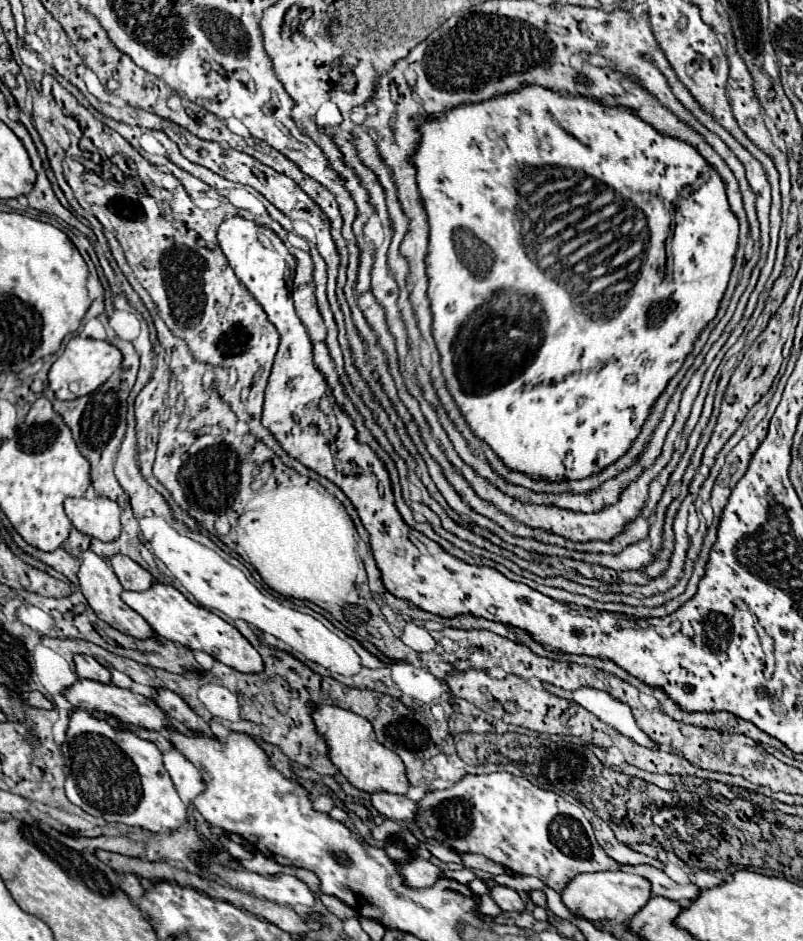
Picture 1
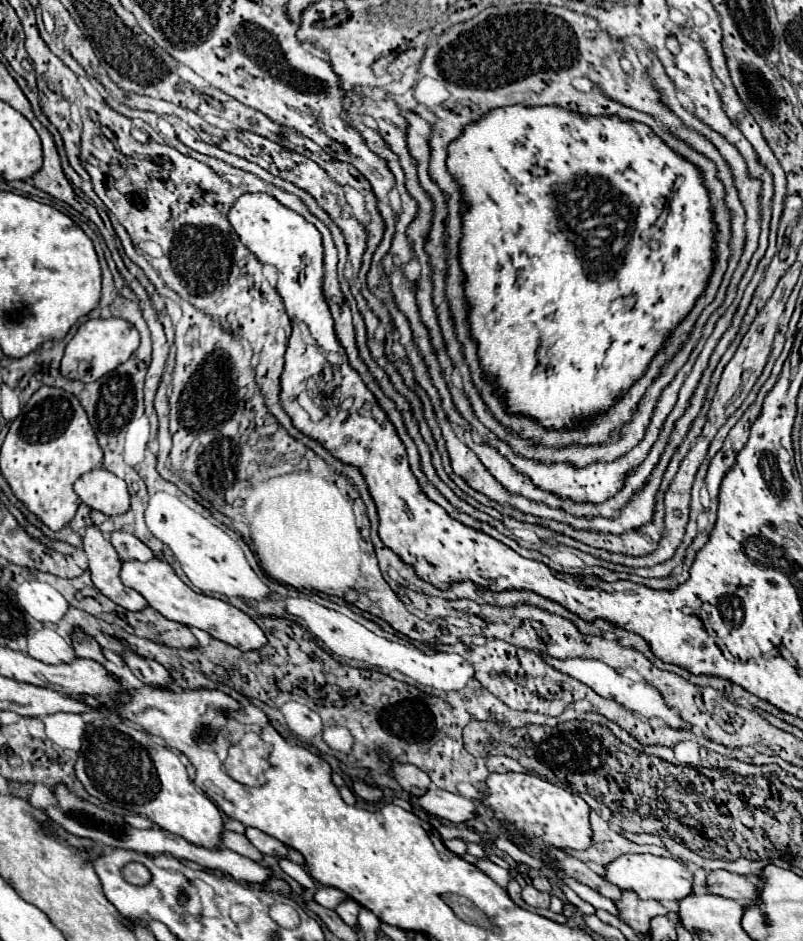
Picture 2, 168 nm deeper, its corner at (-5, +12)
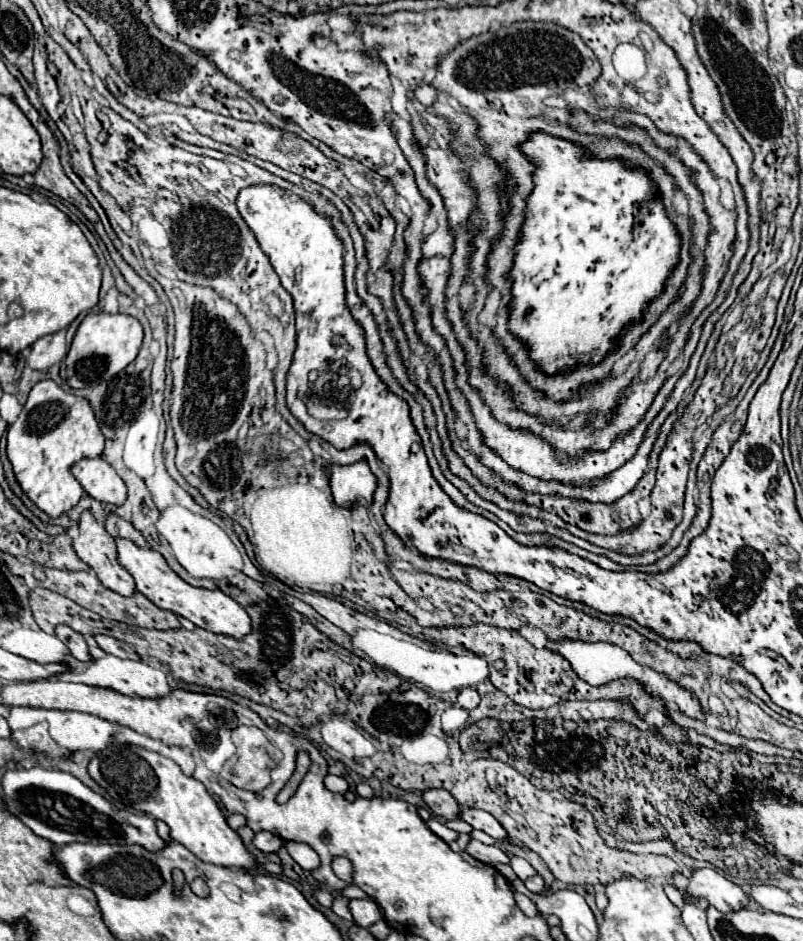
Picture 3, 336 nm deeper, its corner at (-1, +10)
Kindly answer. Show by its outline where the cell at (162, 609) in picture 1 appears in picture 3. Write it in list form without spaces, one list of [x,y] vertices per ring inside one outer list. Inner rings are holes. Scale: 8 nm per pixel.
[[[115,539],[117,543],[117,551],[119,551],[119,561],[121,565],[131,573],[131,577],[135,579],[137,589],[149,599],[153,601],[157,607],[173,611],[185,619],[189,619],[191,623],[195,623],[201,629],[213,631],[213,633],[221,633],[221,635],[231,635],[235,639],[241,639],[243,635],[247,635],[251,631],[251,619],[247,615],[247,611],[229,595],[225,595],[219,589],[201,589],[201,587],[193,587],[189,583],[185,583],[165,561],[165,557],[149,547],[137,547],[133,541],[129,539]]]

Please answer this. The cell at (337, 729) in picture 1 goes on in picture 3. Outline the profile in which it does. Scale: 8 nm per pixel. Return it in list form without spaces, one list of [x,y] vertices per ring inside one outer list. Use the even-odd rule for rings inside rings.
[[[429,789],[423,791],[423,801],[427,803],[427,807],[439,815],[445,817],[447,821],[455,821],[461,819],[461,805],[455,801],[455,797],[445,791],[445,789]]]

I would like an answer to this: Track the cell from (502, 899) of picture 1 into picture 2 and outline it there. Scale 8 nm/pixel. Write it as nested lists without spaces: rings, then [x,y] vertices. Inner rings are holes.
[[[525,885],[525,887],[521,889],[521,897],[523,897],[523,901],[525,901],[527,905],[531,905],[531,907],[549,907],[549,899],[551,899],[549,893],[537,891],[533,885]]]

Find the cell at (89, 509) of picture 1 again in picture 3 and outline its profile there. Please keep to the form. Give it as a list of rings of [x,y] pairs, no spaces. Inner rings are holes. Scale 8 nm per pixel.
[[[103,457],[77,461],[73,465],[73,475],[83,489],[101,503],[121,505],[127,499],[127,487],[123,479]]]

